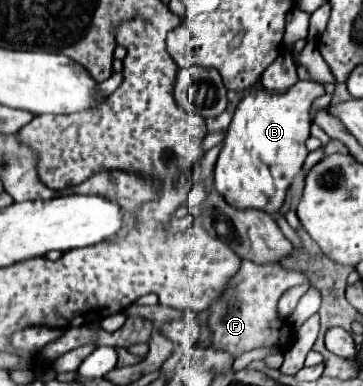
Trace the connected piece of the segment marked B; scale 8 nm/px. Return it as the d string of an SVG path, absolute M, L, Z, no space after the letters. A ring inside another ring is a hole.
M299 81L295 83L287 93L277 95L277 93L267 93L263 87L255 87L253 91L249 91L235 115L233 121L227 129L225 141L223 141L223 149L217 157L215 169L213 169L213 183L215 183L215 191L219 191L219 195L229 203L235 205L239 209L261 209L269 215L279 213L279 209L283 207L285 195L289 185L293 183L293 179L301 173L305 157L307 157L307 149L305 149L305 141L309 139L309 107L313 103L315 97L323 95L323 87L319 83L311 83L311 81Z

